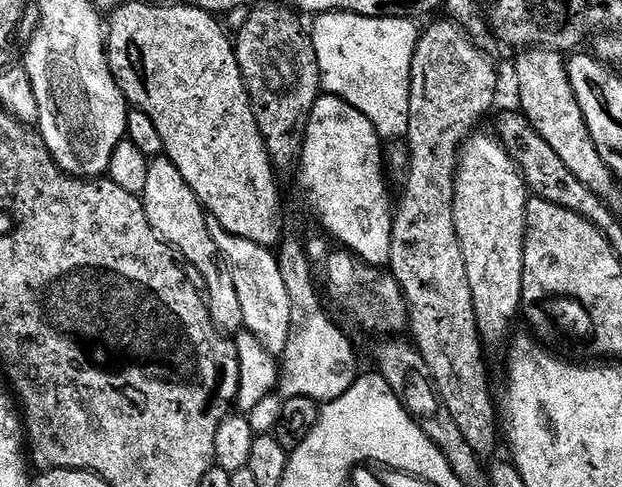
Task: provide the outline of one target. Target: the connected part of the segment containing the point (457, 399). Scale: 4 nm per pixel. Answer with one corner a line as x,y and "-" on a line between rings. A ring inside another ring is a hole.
442,17
437,23
432,23
428,28
419,32
416,40
416,48
412,57
412,68
410,69
410,101
408,102
408,129
406,132
406,172
408,176
404,179
404,188
400,191
400,200
397,198
394,203
394,214
392,217
392,236
390,237
390,251
388,253
387,266
390,274
400,286
400,292
404,294
404,301
408,305
408,327
412,331
411,340
419,351
420,356
426,361
428,374
432,377
432,382
436,385
436,394
439,395
443,410
454,417
454,425
462,429
462,437
466,438
467,444
474,449
476,455
482,459
494,452
496,449
496,435
498,439
498,403
492,400
492,391
488,388
488,371
484,368
484,351
480,330
476,328
476,314
474,313
474,301
470,297
470,281
466,281
466,261
462,261
462,249
458,241
458,233
454,229
454,184
456,183
456,160
458,152
465,139
473,134
476,122
487,113
492,107
492,102
496,99
496,67
492,64
493,56
484,51
480,51
473,45
467,33
458,24
452,22
448,17

